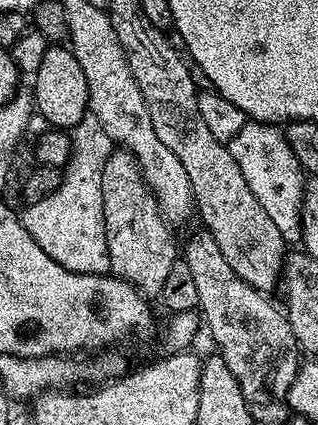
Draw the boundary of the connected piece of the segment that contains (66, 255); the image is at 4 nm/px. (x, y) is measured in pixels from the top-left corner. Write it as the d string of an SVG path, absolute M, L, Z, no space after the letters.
M91 112L71 128L70 135L72 154L63 167L57 190L37 203L25 205L22 221L26 232L34 236L34 244L38 244L50 260L58 260L62 268L79 274L106 274L111 271L112 265L104 227L102 168L111 156L114 144L110 136L106 136L102 124L98 124L98 116Z

